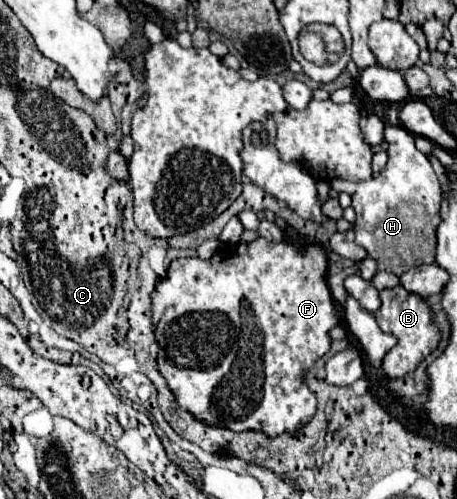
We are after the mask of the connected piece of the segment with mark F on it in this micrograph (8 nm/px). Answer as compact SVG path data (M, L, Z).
M259 237L253 243L225 247L219 253L215 253L209 261L203 261L199 257L181 257L181 259L171 261L171 265L167 269L167 275L157 281L155 291L151 293L151 323L153 323L155 341L159 345L157 369L165 377L169 389L173 391L175 403L183 411L191 413L197 421L201 421L205 425L211 425L211 427L231 429L235 433L261 431L261 433L265 433L267 437L273 439L281 433L297 433L303 425L307 425L311 421L311 417L315 415L317 399L309 391L309 387L305 385L303 375L307 373L307 369L313 367L313 363L317 359L321 359L329 351L329 345L331 345L329 329L337 325L335 307L333 307L333 301L331 301L329 287L325 283L325 269L327 269L327 257L325 257L323 247L311 245L311 247L307 247L305 253L299 253L289 243L271 243L263 237Z

